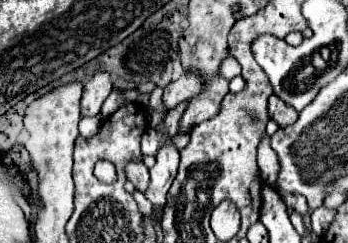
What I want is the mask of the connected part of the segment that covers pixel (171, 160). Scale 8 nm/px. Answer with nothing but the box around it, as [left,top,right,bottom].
[146,121,180,207]

